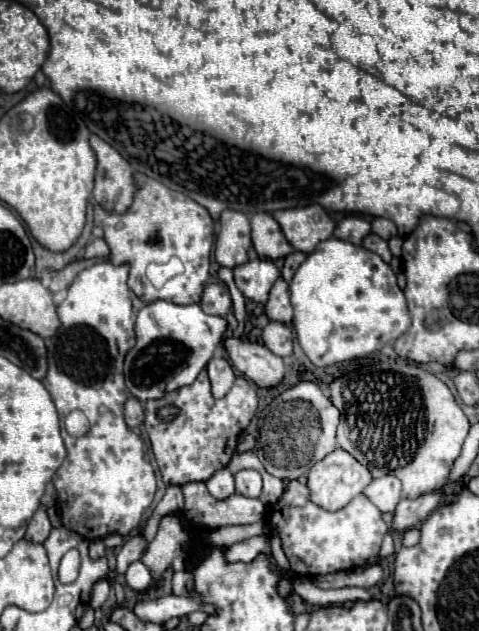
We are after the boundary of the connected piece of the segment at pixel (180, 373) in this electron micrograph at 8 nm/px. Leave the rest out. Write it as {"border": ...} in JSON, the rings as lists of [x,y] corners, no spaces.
{"border":[[[154,301],[138,311],[136,345],[124,361],[128,391],[140,401],[160,399],[164,393],[178,391],[198,377],[212,359],[228,331],[228,321],[218,315],[208,315],[200,305],[174,305],[170,301]]]}

